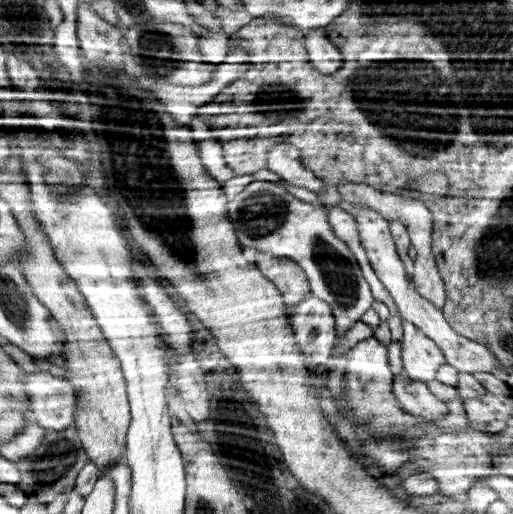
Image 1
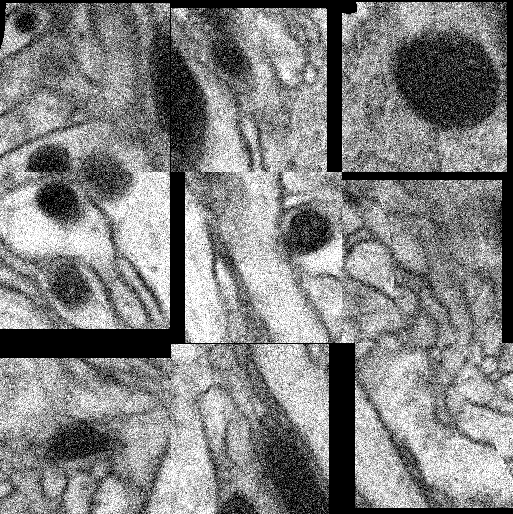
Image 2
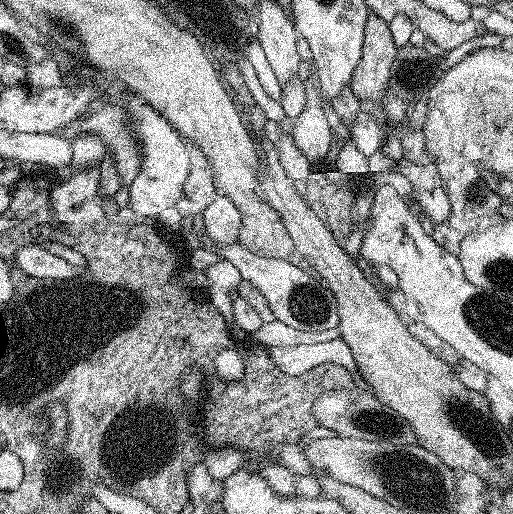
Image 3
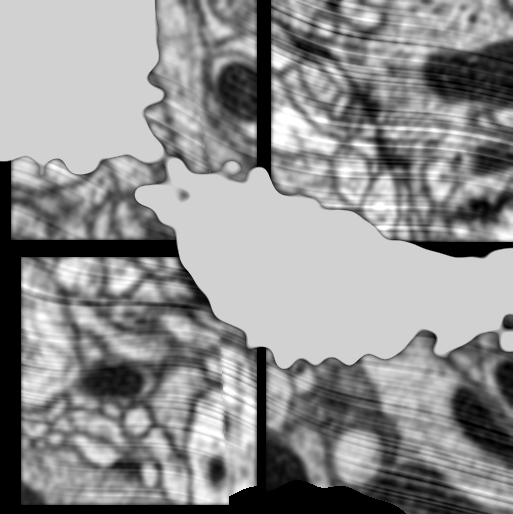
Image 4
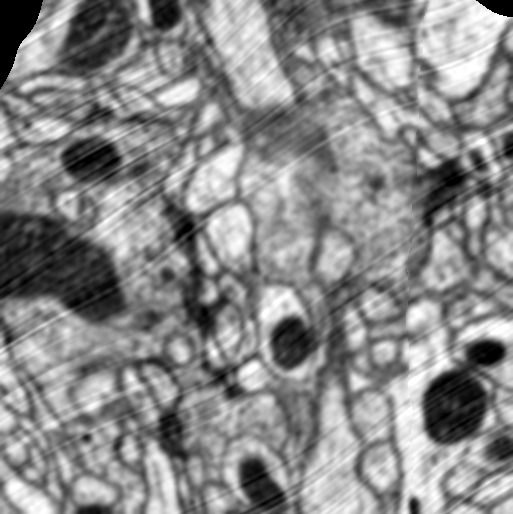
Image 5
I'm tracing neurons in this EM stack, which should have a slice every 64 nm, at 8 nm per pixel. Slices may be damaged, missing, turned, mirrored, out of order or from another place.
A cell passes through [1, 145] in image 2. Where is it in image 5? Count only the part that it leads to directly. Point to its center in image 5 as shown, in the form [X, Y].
[492, 487]

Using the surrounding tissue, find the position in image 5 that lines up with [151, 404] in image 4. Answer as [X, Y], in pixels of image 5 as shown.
[511, 122]

